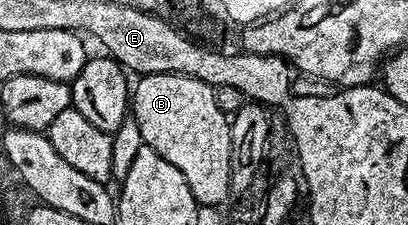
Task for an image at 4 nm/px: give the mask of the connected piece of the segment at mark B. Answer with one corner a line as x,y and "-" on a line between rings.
146,75
135,80
130,91
130,115
136,119
141,130
143,146
154,149
190,185
190,193
197,204
219,208
221,202
232,191
232,170
230,169
230,129
229,116
224,116
220,103
216,100
217,92
202,81
185,75

